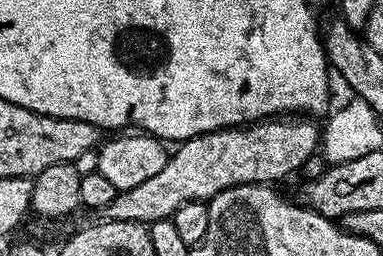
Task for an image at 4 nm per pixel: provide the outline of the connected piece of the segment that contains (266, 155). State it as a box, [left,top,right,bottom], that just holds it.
[107,119,319,223]

